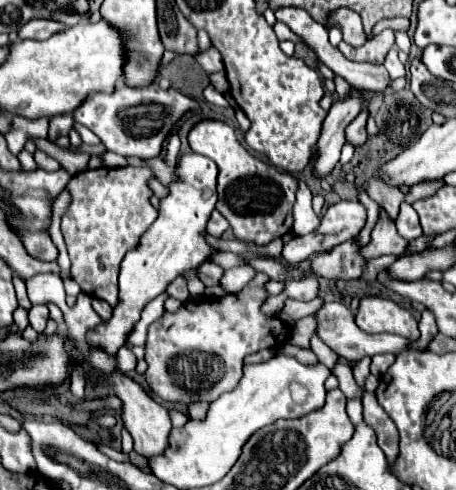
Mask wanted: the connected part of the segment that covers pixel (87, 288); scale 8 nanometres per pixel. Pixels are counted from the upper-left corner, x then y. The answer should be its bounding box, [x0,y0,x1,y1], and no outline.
[61,167,155,307]

